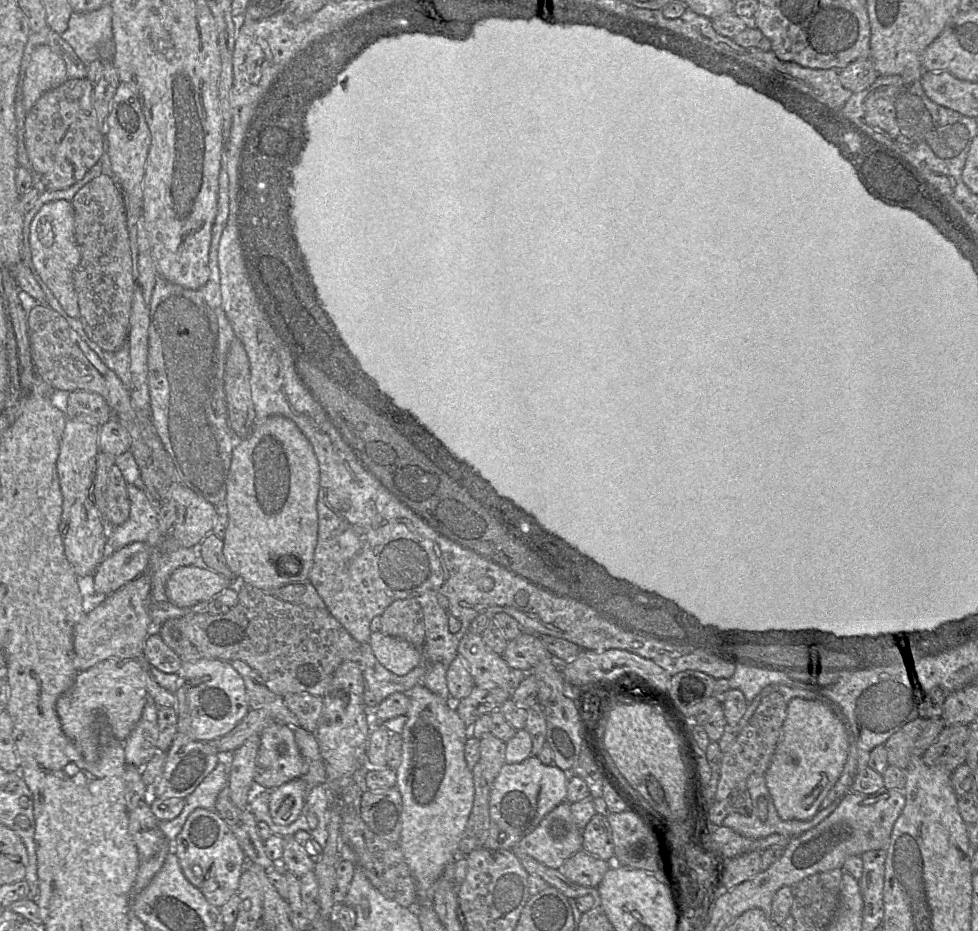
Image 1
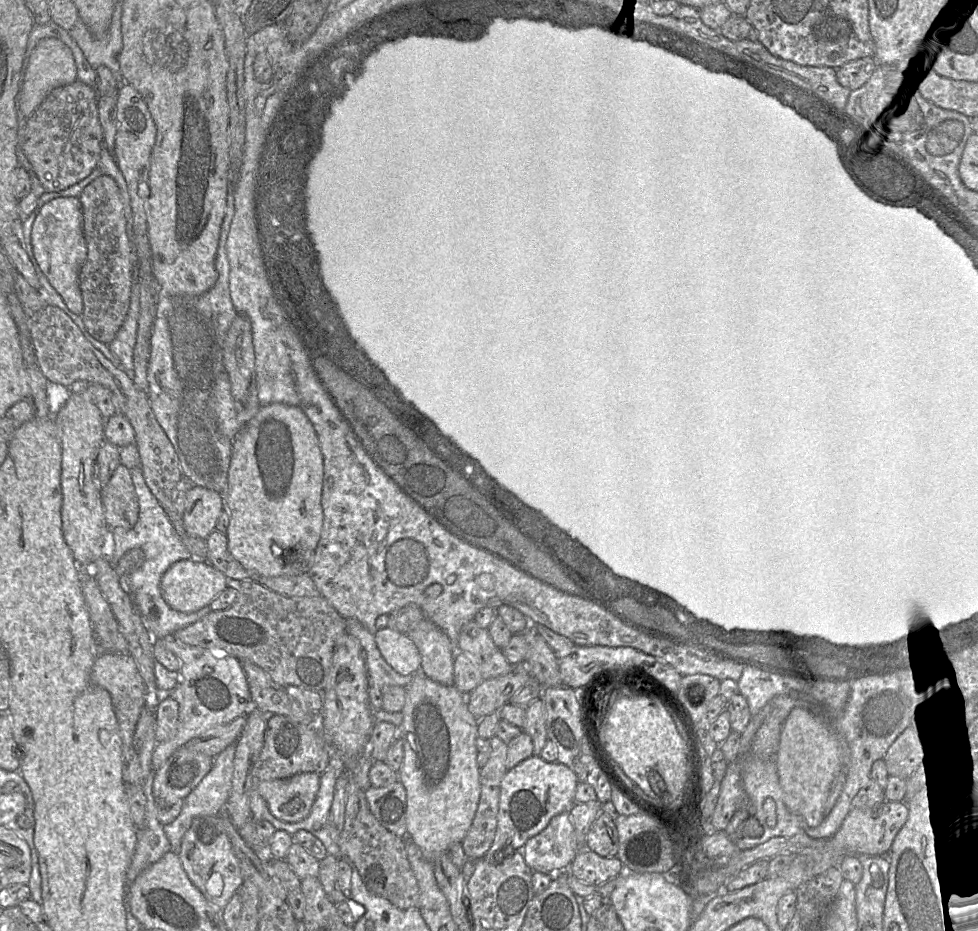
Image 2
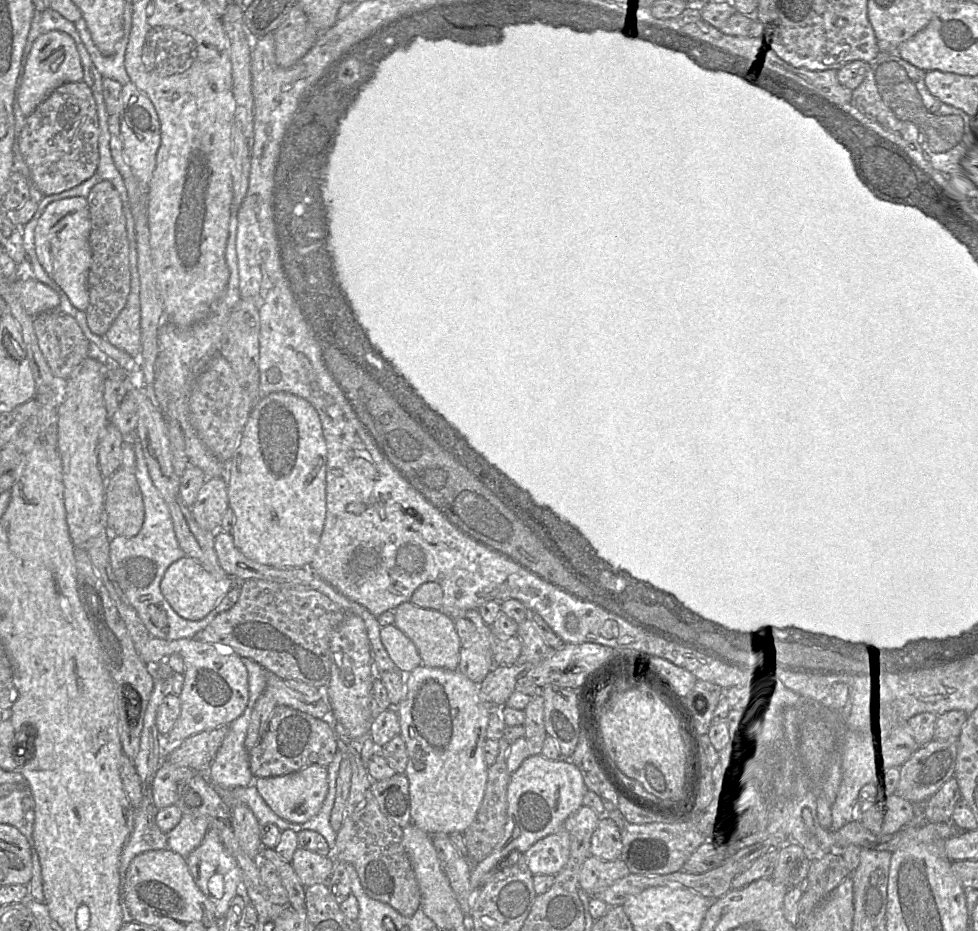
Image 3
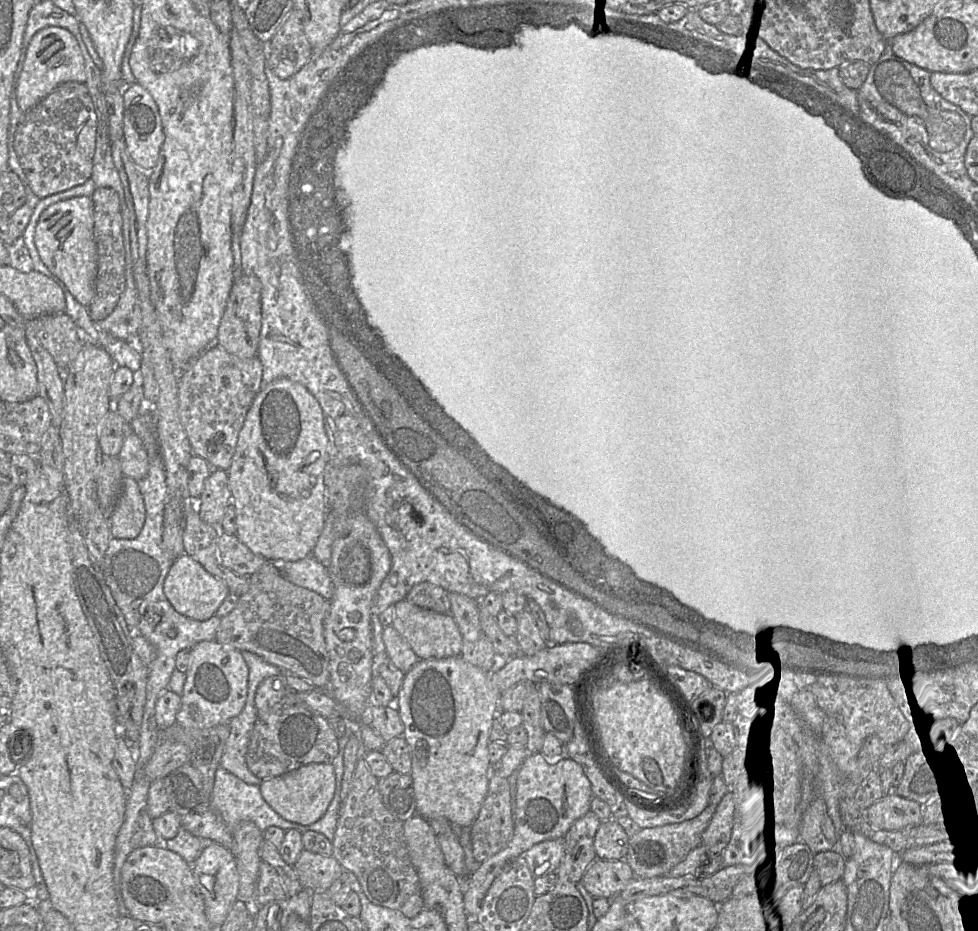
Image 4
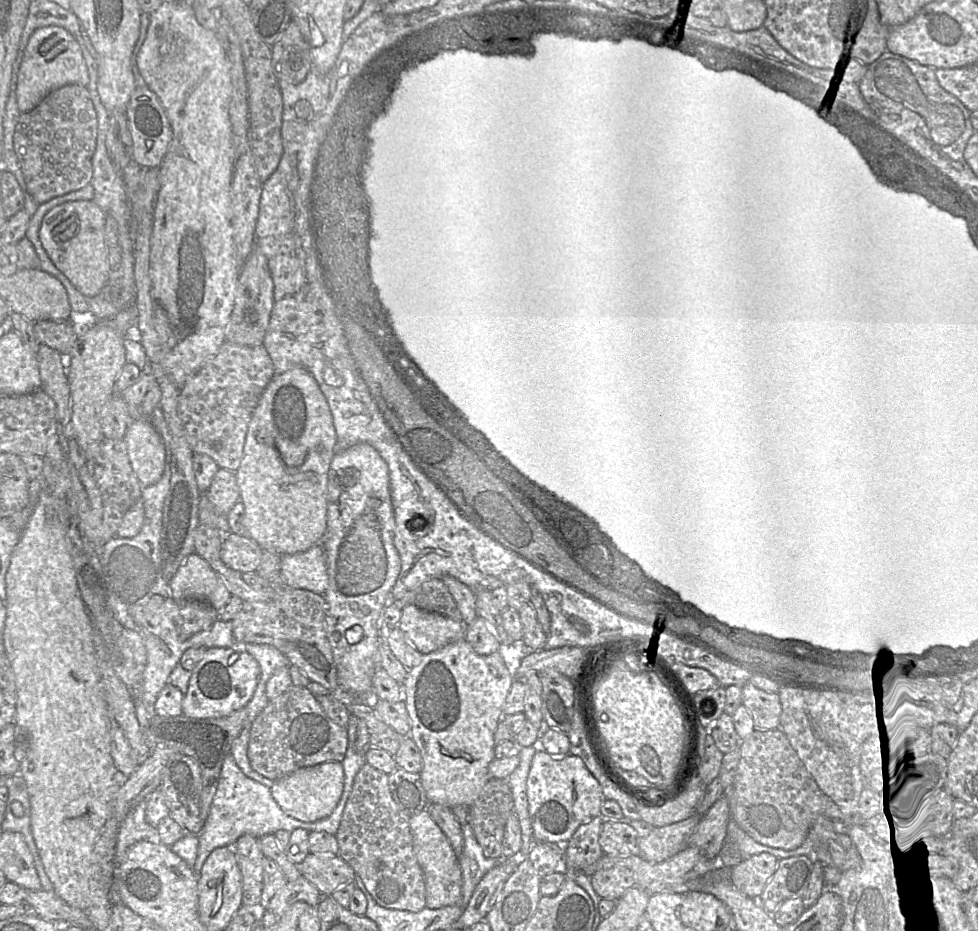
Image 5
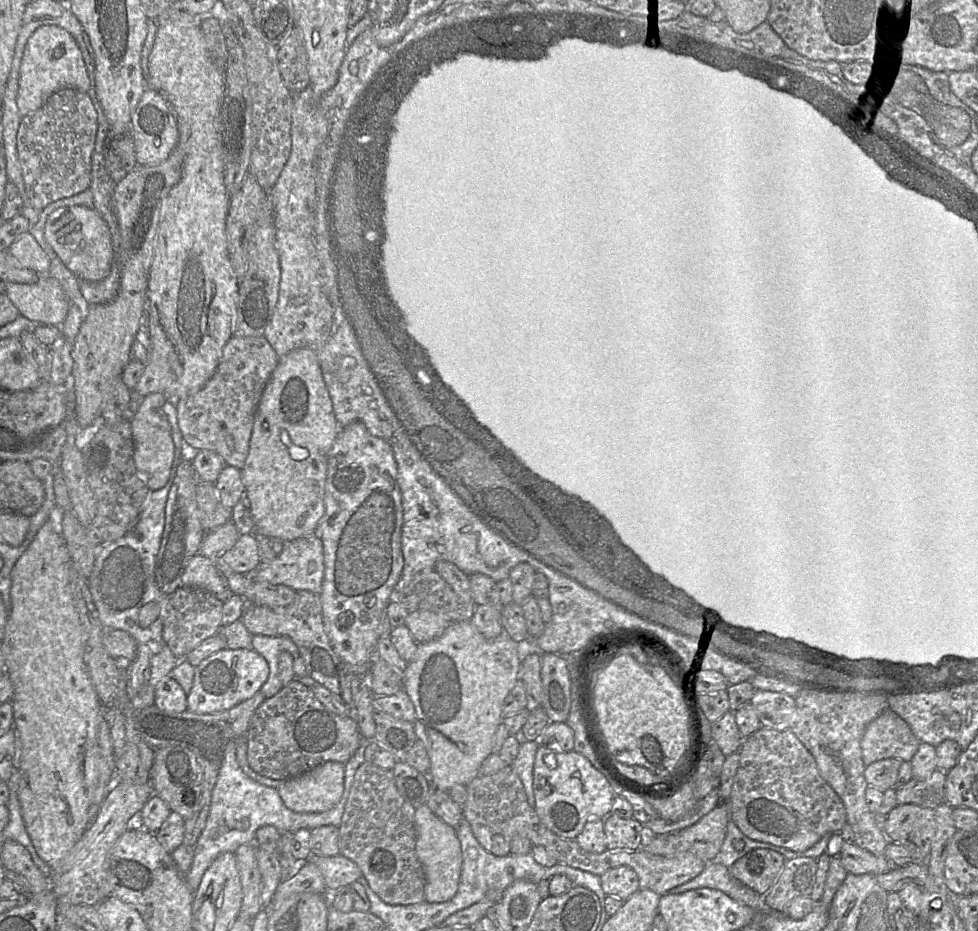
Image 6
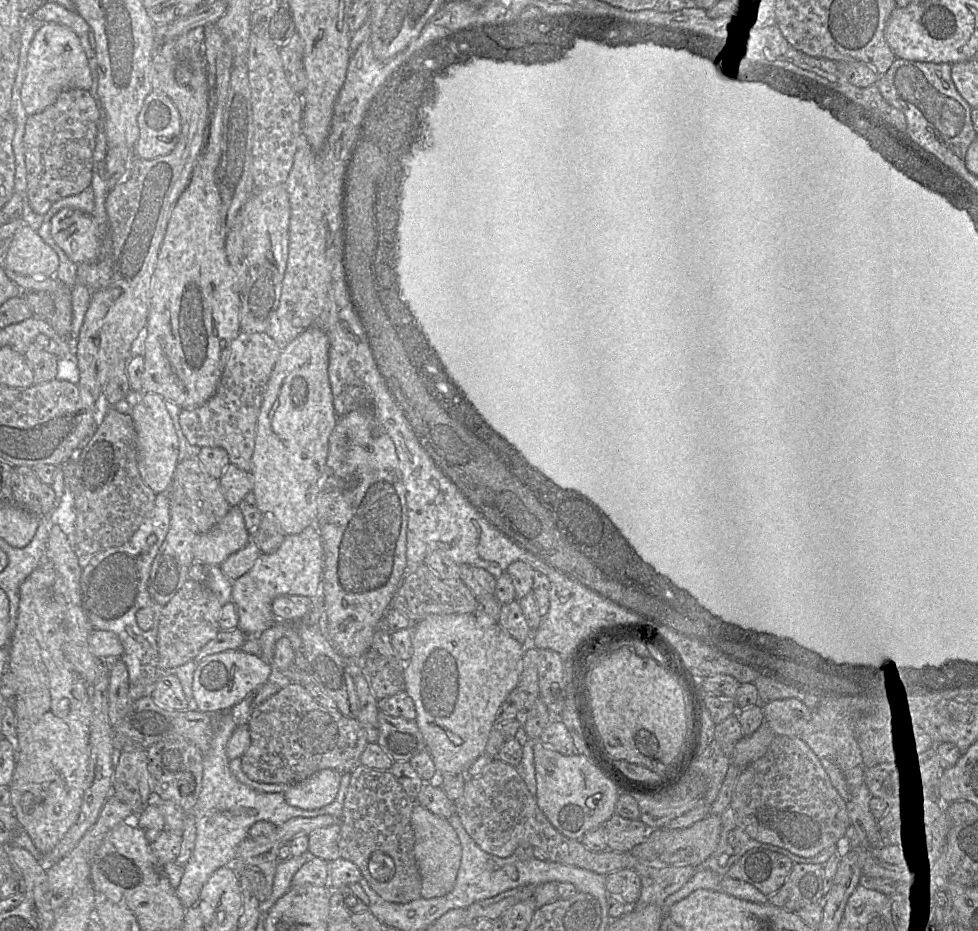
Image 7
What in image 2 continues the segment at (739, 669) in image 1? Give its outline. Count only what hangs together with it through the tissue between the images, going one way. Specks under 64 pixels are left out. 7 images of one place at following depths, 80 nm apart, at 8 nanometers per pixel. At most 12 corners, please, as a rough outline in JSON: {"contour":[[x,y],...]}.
{"contour":[[744,665],[738,681],[720,681],[729,701],[741,693],[751,715],[778,694],[796,692],[784,676]]}

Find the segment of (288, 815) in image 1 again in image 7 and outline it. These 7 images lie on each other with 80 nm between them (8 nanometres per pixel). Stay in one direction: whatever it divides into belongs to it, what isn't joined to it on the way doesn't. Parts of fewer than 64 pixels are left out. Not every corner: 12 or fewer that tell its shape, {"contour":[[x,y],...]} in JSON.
{"contour":[[323,769],[292,784],[286,802],[303,810],[330,804],[342,774]]}

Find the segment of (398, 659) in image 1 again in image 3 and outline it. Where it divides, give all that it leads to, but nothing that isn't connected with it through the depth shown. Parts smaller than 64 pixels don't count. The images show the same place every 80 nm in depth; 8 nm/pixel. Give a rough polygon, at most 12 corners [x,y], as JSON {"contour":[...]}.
{"contour":[[393,624],[381,643],[397,671],[422,664],[413,642]]}

